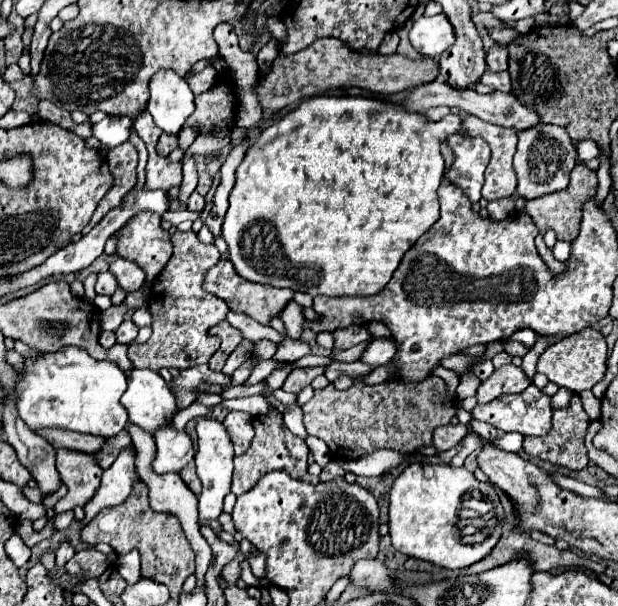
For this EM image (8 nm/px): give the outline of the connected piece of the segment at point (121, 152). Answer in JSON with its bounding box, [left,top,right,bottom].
[80,142,138,236]

